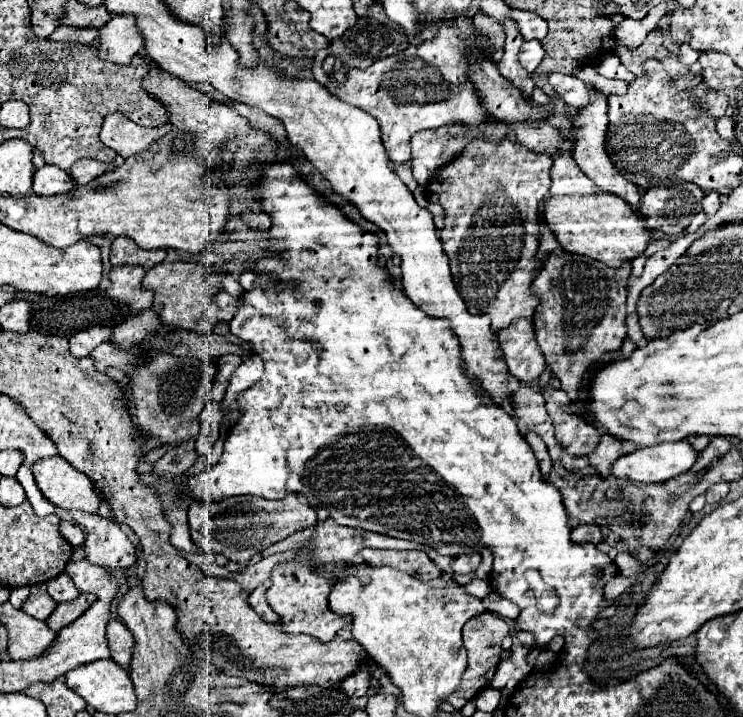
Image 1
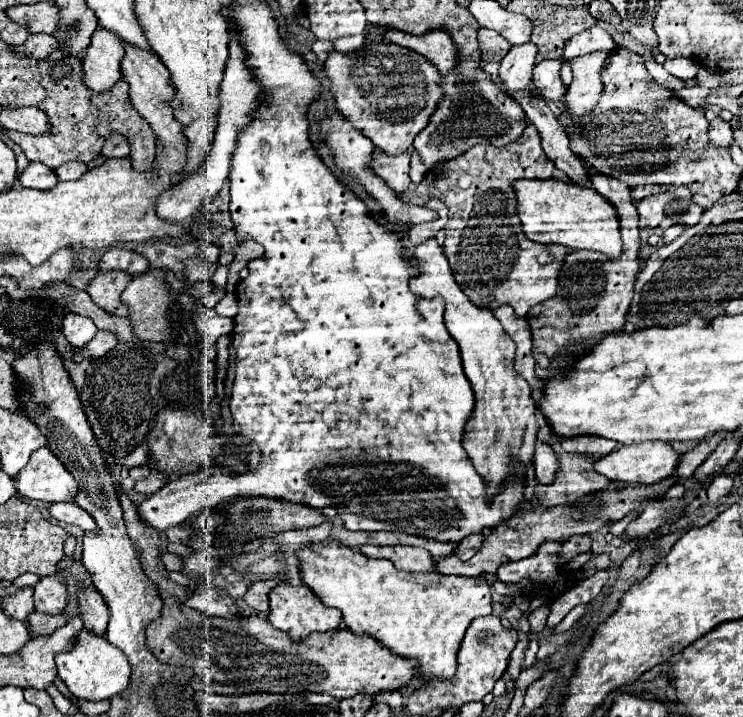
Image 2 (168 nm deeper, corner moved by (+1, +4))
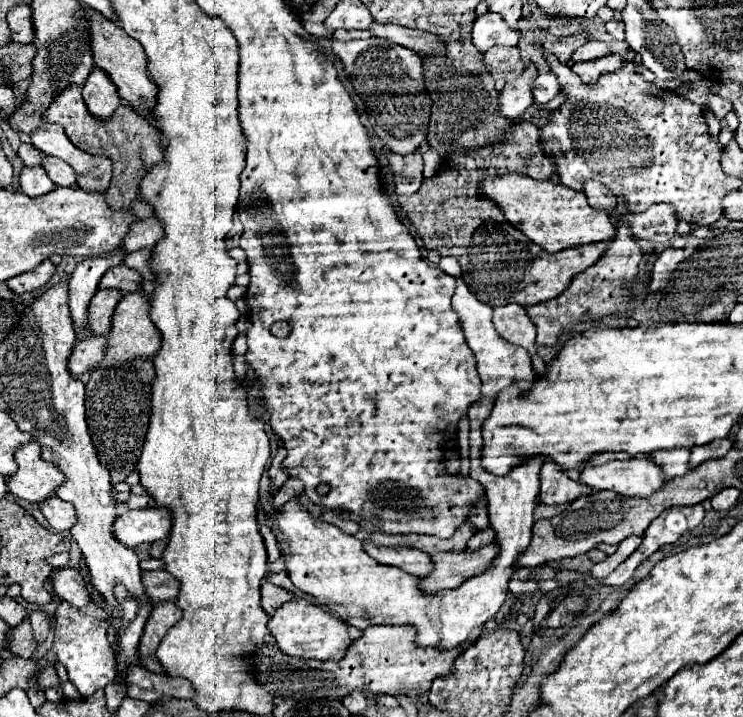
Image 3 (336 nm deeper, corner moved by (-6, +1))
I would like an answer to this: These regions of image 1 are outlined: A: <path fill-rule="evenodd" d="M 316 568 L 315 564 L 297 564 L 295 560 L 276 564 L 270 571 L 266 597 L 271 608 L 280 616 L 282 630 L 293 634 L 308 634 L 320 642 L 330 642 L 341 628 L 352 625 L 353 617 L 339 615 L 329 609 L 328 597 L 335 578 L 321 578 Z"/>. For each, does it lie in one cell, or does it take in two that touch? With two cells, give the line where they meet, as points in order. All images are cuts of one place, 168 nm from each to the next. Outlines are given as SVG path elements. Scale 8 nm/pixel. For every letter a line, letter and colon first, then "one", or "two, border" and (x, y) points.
A: one

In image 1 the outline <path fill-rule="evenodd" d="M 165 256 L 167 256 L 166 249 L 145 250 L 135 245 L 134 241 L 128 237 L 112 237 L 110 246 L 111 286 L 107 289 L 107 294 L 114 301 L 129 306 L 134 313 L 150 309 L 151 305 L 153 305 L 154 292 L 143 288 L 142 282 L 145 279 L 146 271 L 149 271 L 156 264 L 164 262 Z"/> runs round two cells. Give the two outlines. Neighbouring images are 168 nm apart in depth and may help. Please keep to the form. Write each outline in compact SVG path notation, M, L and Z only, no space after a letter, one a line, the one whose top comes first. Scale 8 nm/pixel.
M112 237L110 246L110 261L112 267L122 265L143 266L146 271L164 262L166 249L145 250L135 245L128 237Z
M139 265L112 267L111 286L107 289L107 294L114 301L129 306L134 313L150 309L153 305L154 292L142 286L145 273L146 269Z

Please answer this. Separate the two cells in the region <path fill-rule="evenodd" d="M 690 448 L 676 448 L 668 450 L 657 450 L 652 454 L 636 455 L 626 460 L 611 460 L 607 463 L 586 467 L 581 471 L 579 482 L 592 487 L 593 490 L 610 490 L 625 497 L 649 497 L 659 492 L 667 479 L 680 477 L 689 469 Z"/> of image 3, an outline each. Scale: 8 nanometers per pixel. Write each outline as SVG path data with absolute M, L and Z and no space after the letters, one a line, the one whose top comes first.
M690 448L657 450L649 454L648 457L662 467L667 478L672 479L687 473L689 469Z
M636 455L626 460L586 467L579 482L593 490L610 490L625 497L649 497L659 492L667 482L662 467L647 455Z

